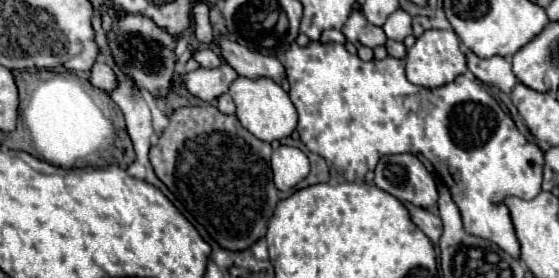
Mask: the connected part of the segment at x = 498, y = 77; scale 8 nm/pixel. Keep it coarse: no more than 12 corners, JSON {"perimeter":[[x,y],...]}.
{"perimeter":[[468,53],[468,69],[482,83],[510,93],[518,83],[510,61]]}

